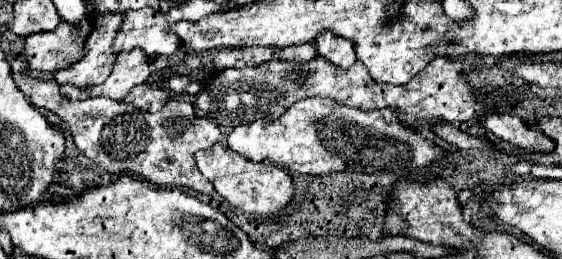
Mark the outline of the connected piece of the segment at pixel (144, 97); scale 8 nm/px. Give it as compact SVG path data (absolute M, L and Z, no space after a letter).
M140 85L136 89L132 89L124 101L144 109L144 111L150 111L150 113L156 113L162 109L162 105L168 101L170 93L166 93L166 89L160 89L158 85Z

